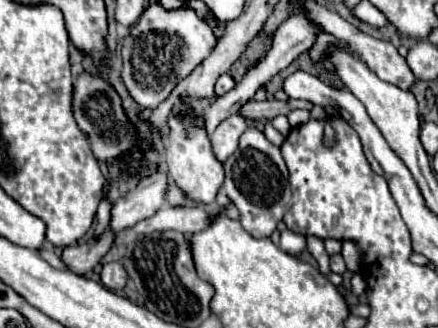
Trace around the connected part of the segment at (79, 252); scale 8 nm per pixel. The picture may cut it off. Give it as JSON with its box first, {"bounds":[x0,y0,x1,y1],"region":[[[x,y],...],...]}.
{"bounds":[62,227,116,275],"region":[[[108,227],[100,237],[90,237],[82,245],[66,247],[62,253],[62,259],[70,267],[70,271],[74,271],[78,275],[86,275],[110,251],[114,239],[116,239],[116,233]]]}

